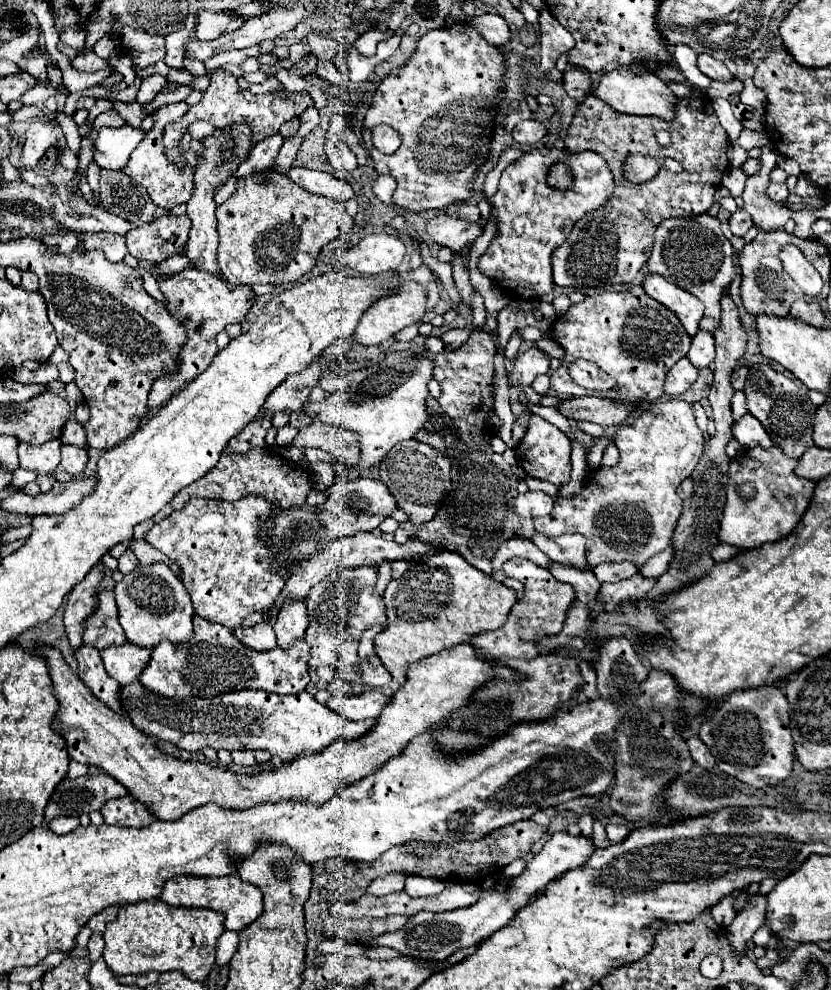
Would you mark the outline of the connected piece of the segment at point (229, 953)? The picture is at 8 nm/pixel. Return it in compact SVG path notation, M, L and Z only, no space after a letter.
M225 932L221 934L219 942L217 942L217 966L223 968L225 964L229 964L229 960L233 958L237 950L237 932Z

